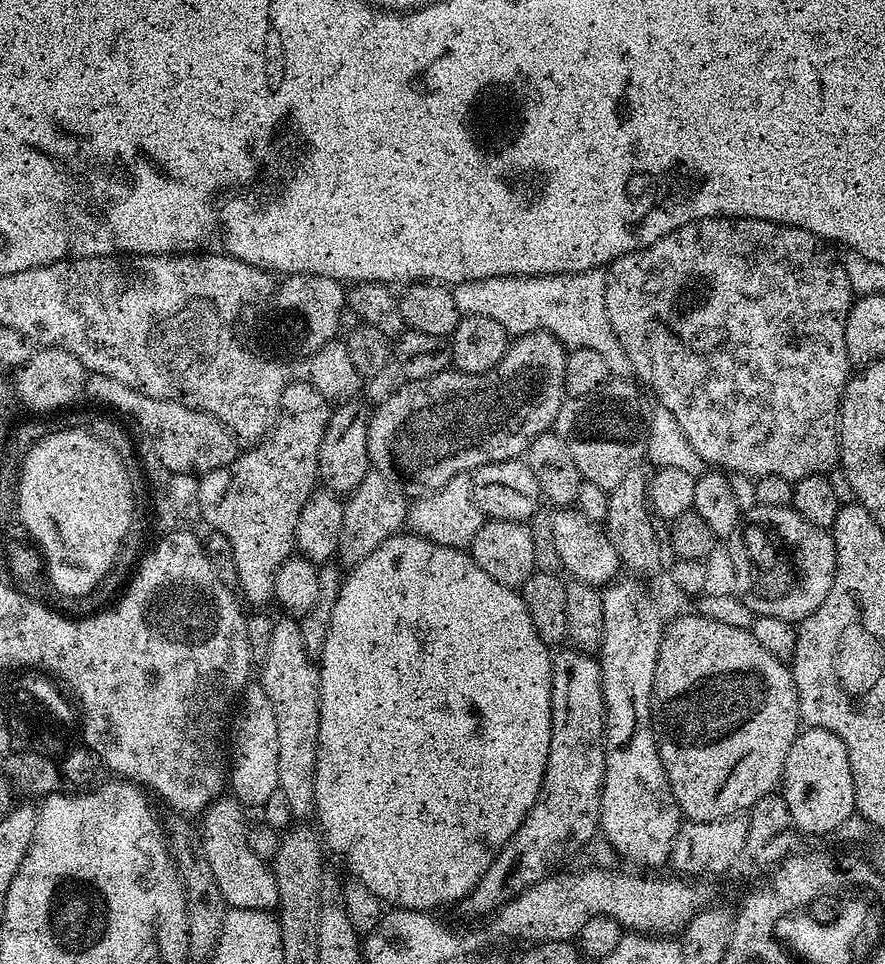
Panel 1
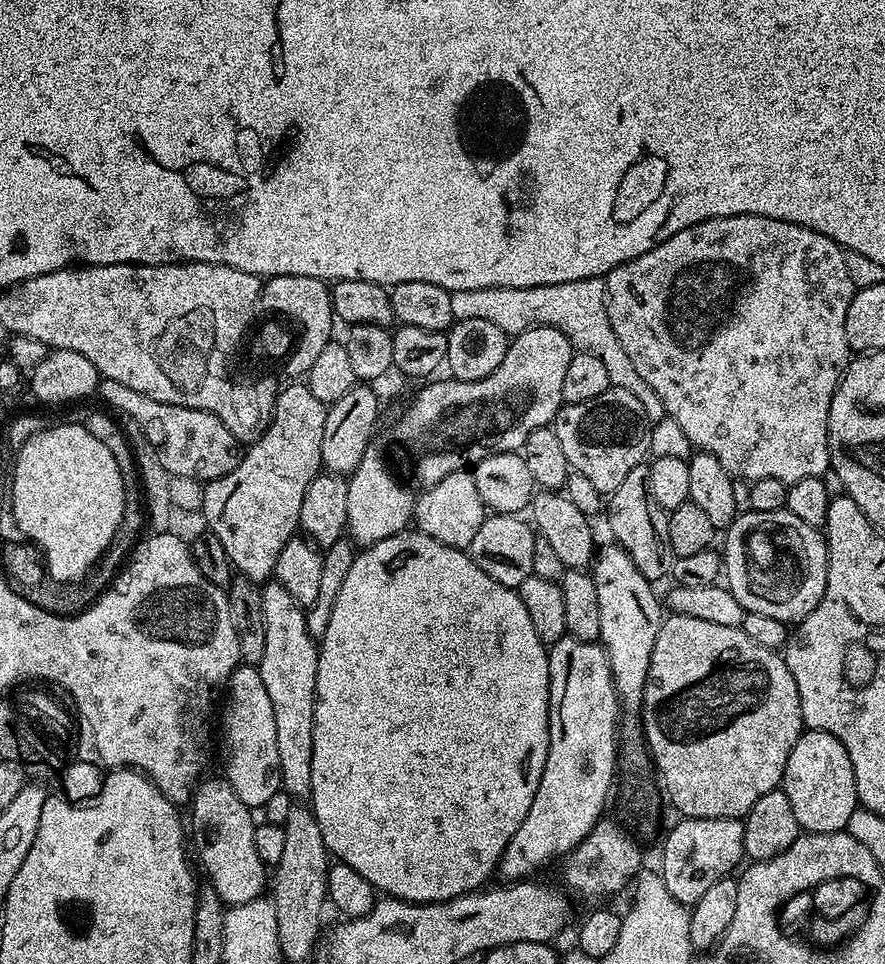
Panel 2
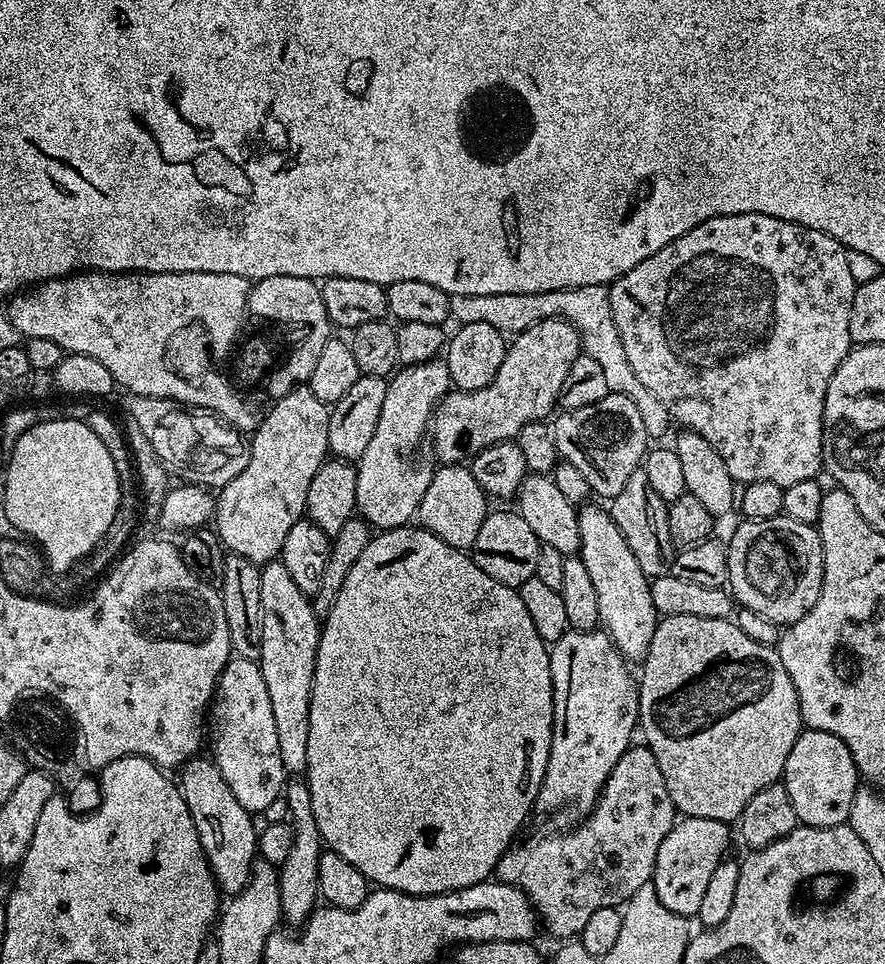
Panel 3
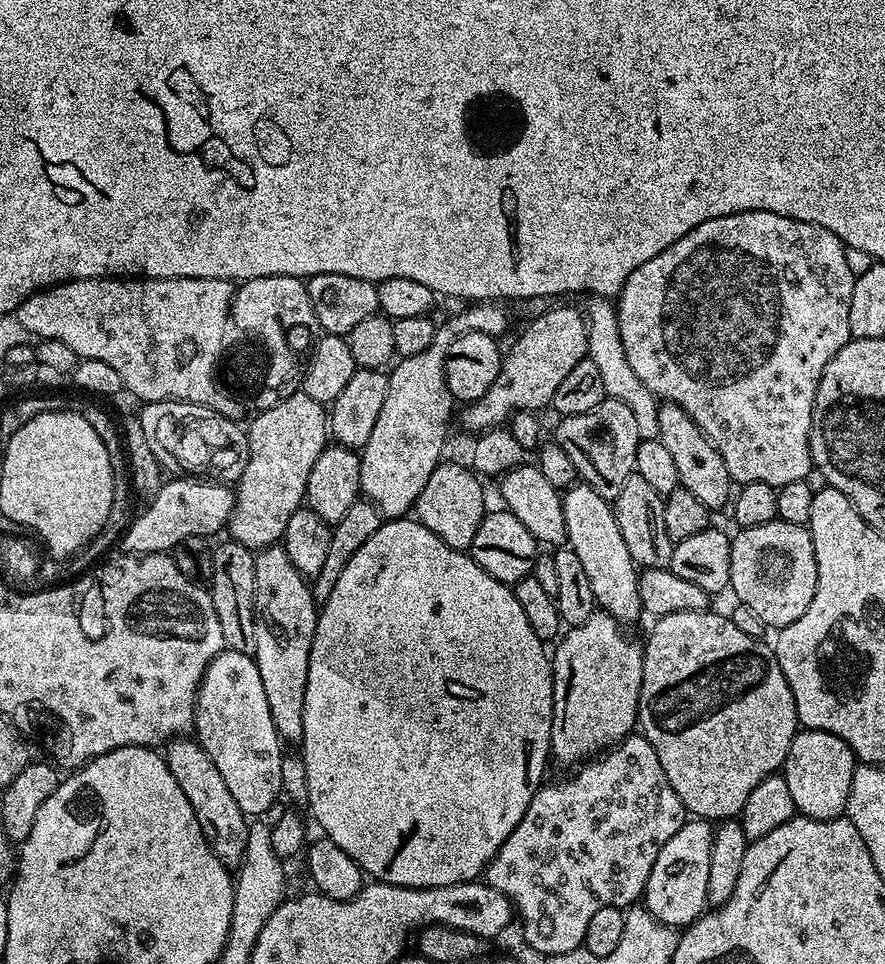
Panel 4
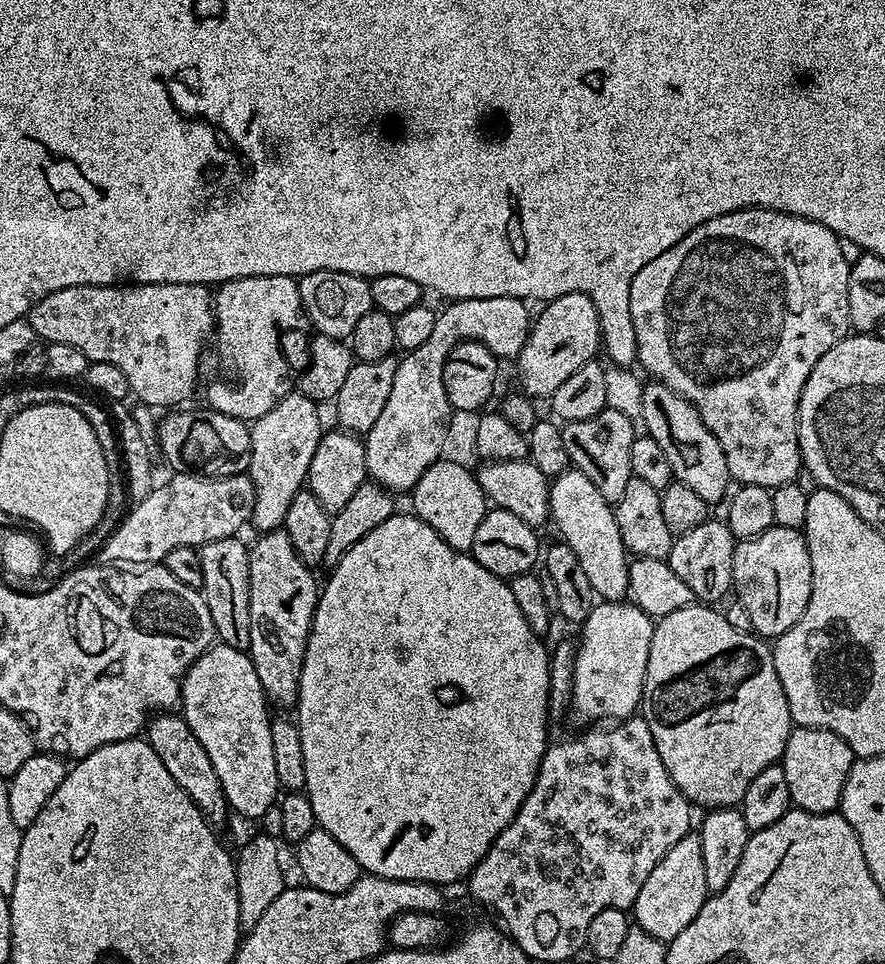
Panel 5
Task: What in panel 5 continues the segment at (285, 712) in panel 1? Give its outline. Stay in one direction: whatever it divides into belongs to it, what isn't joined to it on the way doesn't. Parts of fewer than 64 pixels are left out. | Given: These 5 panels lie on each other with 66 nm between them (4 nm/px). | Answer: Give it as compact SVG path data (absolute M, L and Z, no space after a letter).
M282 530L274 532L266 532L257 535L256 541L251 541L248 549L248 557L250 558L250 646L247 653L252 657L254 662L254 670L258 670L258 682L262 682L264 687L264 695L268 697L273 705L276 704L280 710L292 710L296 707L296 700L300 697L300 679L302 678L302 662L306 654L306 646L308 645L308 635L312 629L312 619L316 613L316 602L318 599L318 580L312 577L313 569L306 562L302 562L302 558L298 558L298 550L294 550L290 538Z

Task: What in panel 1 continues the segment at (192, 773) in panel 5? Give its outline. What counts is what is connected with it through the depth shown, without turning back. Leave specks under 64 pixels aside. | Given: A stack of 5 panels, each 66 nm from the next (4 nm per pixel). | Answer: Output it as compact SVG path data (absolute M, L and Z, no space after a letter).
M228 794L221 795L220 799L214 801L199 817L200 841L210 862L210 871L214 873L214 878L222 890L222 898L226 898L229 908L267 912L276 908L278 882L274 882L269 861L258 858L258 854L250 850L250 820L244 817L244 812L245 805L239 800Z

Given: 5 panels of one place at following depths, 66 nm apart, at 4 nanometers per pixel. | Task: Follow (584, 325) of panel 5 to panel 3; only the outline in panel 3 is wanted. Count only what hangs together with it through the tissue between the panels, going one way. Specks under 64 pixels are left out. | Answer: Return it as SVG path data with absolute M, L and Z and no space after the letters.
M543 320L530 326L525 332L515 333L507 345L502 366L498 366L496 380L490 382L490 386L482 386L482 390L469 392L450 390L437 402L436 409L432 411L430 444L432 440L432 452L440 459L439 463L464 464L491 444L515 441L522 426L526 426L531 420L544 420L547 412L552 407L557 407L562 381L566 379L574 358L581 355L580 332L565 320Z

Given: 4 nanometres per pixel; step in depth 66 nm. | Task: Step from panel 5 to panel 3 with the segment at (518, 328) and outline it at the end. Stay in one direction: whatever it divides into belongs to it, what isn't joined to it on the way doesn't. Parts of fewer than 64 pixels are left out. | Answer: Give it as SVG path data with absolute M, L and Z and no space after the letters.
M440 358L401 367L388 380L386 399L378 413L378 426L362 458L355 461L358 474L356 512L359 519L373 529L405 527L411 521L408 519L419 513L422 494L426 494L426 486L430 486L434 468L424 460L416 461L412 455L419 450L423 440L425 443L432 411L449 391L448 365Z

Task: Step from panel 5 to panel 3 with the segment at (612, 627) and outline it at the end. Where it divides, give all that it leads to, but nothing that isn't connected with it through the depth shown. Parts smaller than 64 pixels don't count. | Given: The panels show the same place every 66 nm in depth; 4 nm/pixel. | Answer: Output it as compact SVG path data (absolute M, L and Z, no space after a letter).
M570 630L566 634L562 634L562 638L558 638L556 644L551 645L548 657L550 658L550 678L552 679L552 701L554 702L554 710L552 711L552 741L550 742L550 754L546 762L546 774L542 778L542 786L538 790L535 811L537 813L556 812L559 808L569 808L572 812L587 814L591 812L596 804L596 799L600 796L600 791L604 789L606 778L610 778L610 770L614 770L614 766L618 766L618 758L622 758L622 754L627 752L633 743L632 735L637 735L640 718L638 680L634 672L628 669L631 668L629 661L624 659L624 656L614 646L614 642L607 632L603 630L594 632L573 632Z

